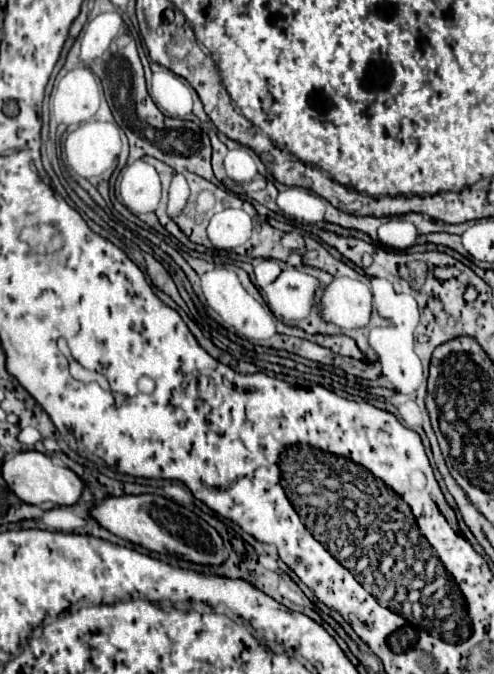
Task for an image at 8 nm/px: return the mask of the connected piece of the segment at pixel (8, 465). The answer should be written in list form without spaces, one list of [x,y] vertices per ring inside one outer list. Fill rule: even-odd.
[[[37,450],[17,452],[13,458],[1,464],[1,474],[11,492],[19,500],[33,506],[71,506],[81,498],[81,492],[85,490],[85,484],[75,476],[75,472],[71,472],[67,466],[57,466],[47,454]]]

